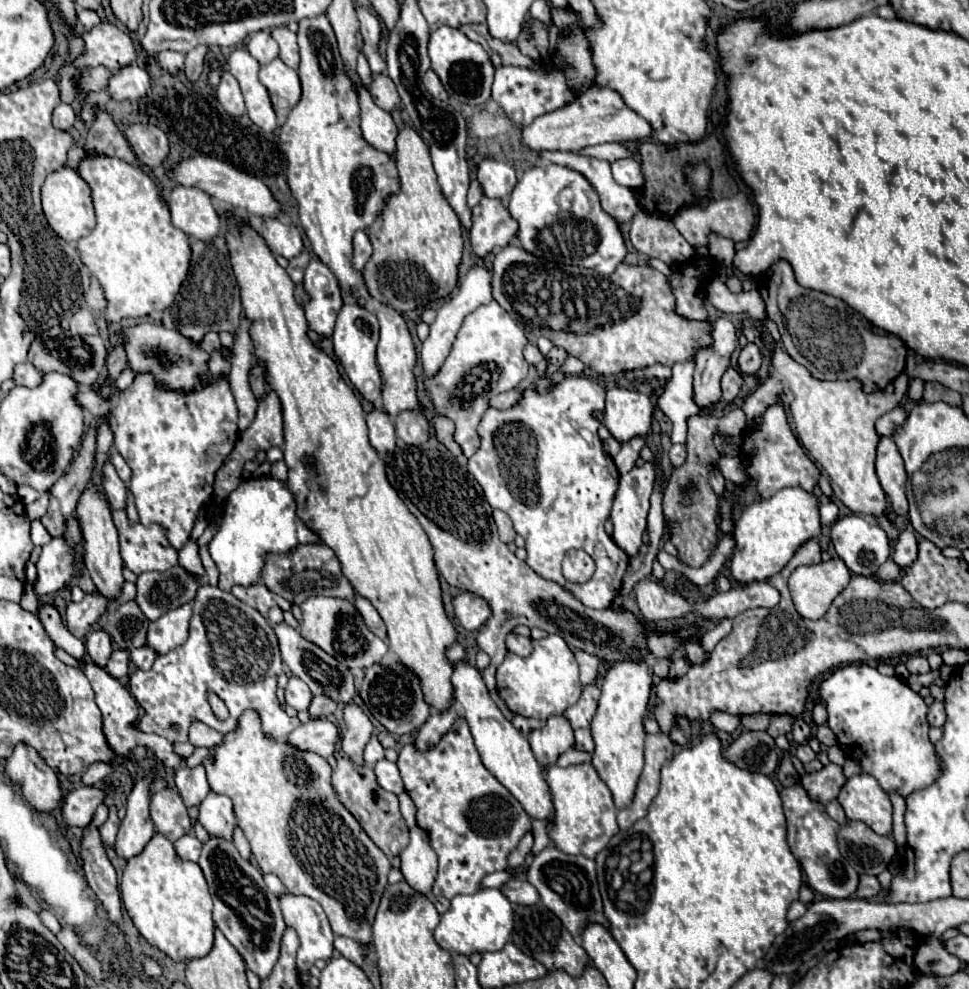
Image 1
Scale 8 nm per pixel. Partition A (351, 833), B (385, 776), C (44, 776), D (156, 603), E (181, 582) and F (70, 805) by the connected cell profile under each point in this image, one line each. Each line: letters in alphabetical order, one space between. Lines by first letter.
A
B
C
D E
F

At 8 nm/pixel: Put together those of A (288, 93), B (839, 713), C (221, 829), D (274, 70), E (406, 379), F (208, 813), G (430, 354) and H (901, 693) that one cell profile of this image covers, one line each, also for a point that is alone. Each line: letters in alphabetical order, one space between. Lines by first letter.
A D
B H
C F
E
G

